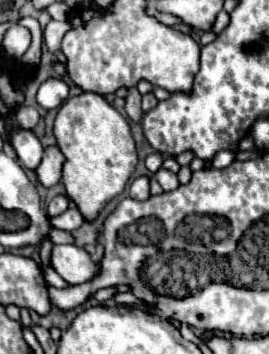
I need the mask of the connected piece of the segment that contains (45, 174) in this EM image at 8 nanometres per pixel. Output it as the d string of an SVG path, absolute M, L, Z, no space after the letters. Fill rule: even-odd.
M55 145L45 149L45 155L43 155L39 167L35 169L39 181L41 181L45 187L53 187L53 185L59 183L63 161L65 161L65 157L61 155L61 151L59 151Z

